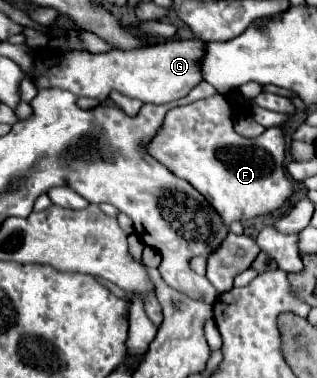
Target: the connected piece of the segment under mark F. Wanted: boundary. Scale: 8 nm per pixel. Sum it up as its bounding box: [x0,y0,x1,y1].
[146,94,294,224]

